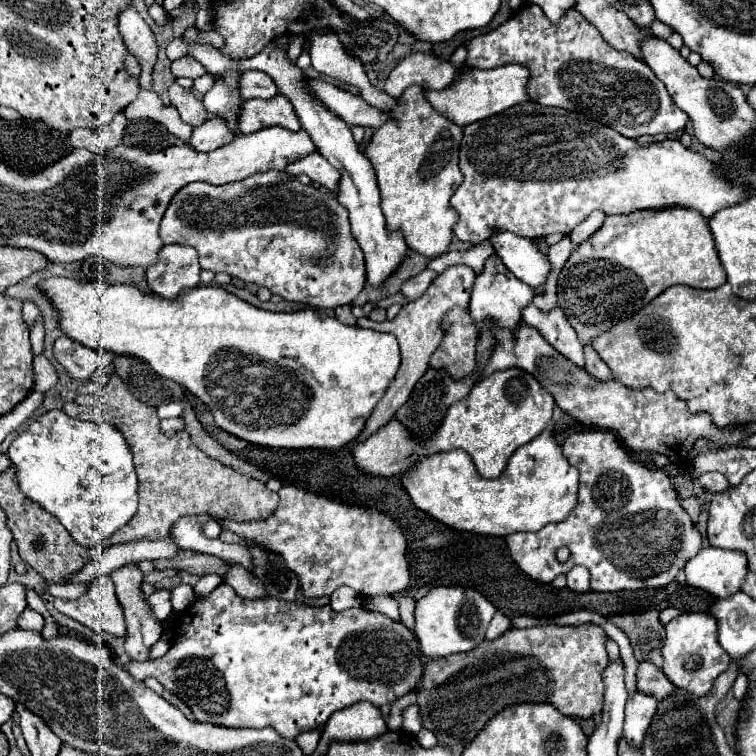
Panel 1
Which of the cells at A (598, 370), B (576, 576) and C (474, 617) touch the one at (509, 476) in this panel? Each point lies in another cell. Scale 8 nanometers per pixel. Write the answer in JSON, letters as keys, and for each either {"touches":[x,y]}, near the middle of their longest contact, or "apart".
{"A":"apart","B":"apart","C":"apart"}

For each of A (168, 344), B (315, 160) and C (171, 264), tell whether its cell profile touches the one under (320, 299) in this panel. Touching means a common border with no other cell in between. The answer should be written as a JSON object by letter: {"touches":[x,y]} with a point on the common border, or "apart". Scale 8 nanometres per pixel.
{"A":{"touches":[316,308]},"B":{"touches":[289,175]},"C":{"touches":[188,246]}}

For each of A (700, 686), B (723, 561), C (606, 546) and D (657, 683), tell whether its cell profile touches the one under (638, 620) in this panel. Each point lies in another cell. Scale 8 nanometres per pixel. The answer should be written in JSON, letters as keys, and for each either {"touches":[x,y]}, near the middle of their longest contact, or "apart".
{"A":{"touches":[661,647]},"B":"apart","C":"apart","D":{"touches":[651,663]}}

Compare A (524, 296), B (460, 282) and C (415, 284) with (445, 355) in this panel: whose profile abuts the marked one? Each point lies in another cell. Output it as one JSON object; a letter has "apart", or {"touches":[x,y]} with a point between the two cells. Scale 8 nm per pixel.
{"A":{"touches":[476,339]},"B":{"touches":[444,330]},"C":"apart"}

